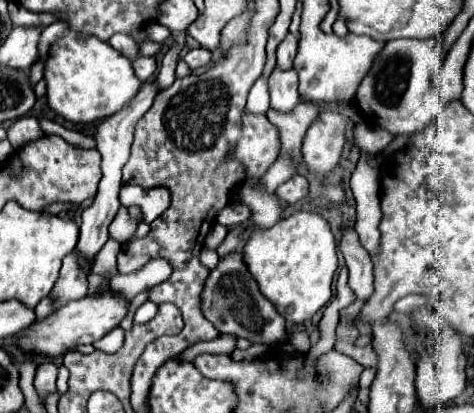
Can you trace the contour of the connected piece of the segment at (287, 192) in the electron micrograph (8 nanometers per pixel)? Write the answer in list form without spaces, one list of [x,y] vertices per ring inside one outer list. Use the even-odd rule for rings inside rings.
[[[297,175],[293,179],[289,179],[285,185],[281,185],[277,189],[277,197],[281,201],[287,201],[287,203],[297,203],[301,199],[305,199],[309,195],[309,181],[303,177],[303,175]]]

